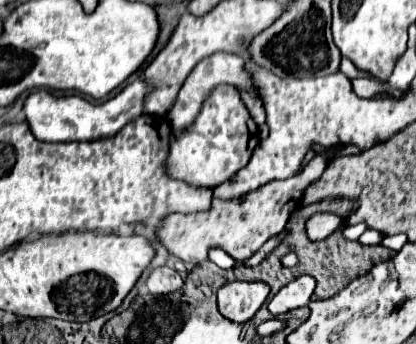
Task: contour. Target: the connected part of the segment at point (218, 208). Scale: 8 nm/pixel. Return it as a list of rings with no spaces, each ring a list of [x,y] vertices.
[[[316,155],[308,162],[302,173],[291,177],[291,179],[281,179],[281,181],[269,181],[267,185],[261,185],[255,191],[249,191],[237,199],[211,199],[211,209],[199,211],[199,213],[171,213],[167,215],[159,229],[157,229],[157,239],[167,247],[167,251],[173,257],[179,257],[185,263],[199,265],[207,261],[209,249],[219,247],[227,255],[233,257],[237,265],[243,265],[259,247],[269,241],[271,237],[279,235],[289,219],[289,211],[301,201],[305,187],[316,181],[325,171],[327,161],[322,155]]]

